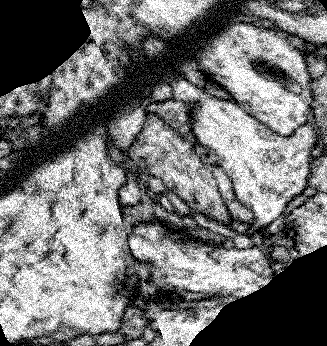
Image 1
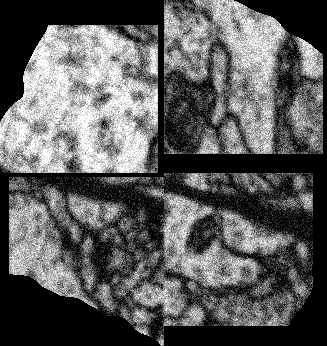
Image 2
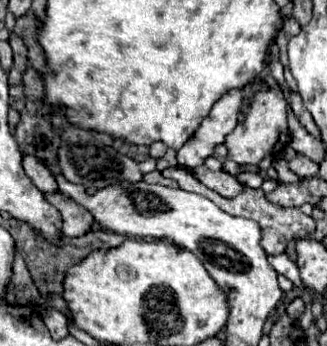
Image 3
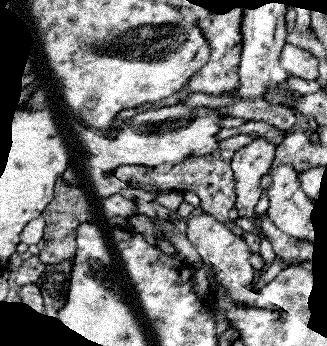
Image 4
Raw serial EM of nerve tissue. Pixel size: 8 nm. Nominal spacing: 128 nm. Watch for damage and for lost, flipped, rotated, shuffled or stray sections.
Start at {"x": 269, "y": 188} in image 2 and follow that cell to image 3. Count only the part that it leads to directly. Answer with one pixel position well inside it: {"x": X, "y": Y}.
{"x": 75, "y": 221}

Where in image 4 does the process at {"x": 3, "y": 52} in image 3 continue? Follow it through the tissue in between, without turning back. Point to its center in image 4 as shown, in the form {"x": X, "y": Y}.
{"x": 32, "y": 233}

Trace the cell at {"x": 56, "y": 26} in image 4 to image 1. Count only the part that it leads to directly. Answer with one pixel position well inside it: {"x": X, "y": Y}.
{"x": 262, "y": 70}

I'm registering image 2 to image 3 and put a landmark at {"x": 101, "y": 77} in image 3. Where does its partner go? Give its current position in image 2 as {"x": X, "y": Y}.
{"x": 109, "y": 100}

